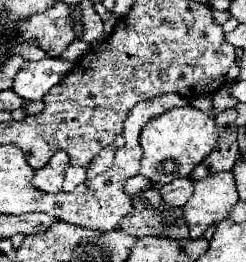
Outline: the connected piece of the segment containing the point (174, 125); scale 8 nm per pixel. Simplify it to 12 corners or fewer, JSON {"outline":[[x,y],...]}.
{"outline":[[191,105],[141,131],[139,173],[167,185],[213,151],[215,121]]}

